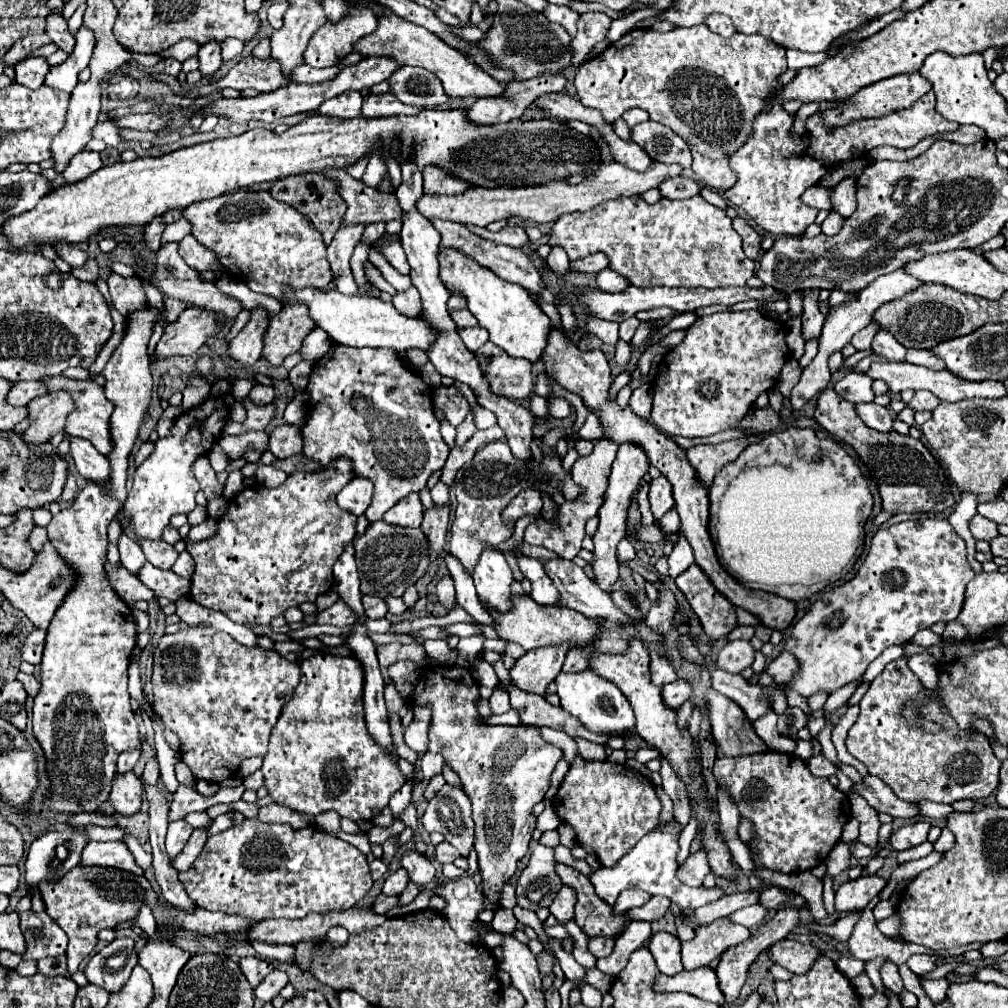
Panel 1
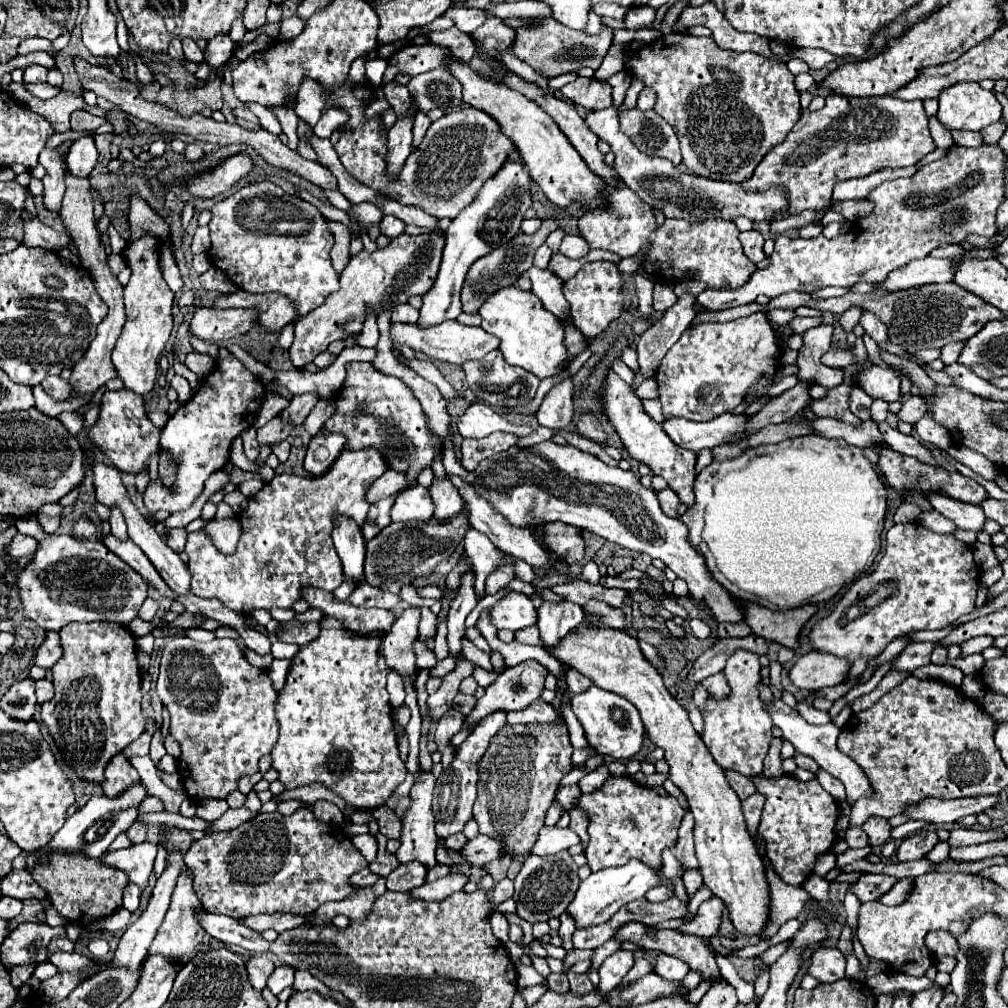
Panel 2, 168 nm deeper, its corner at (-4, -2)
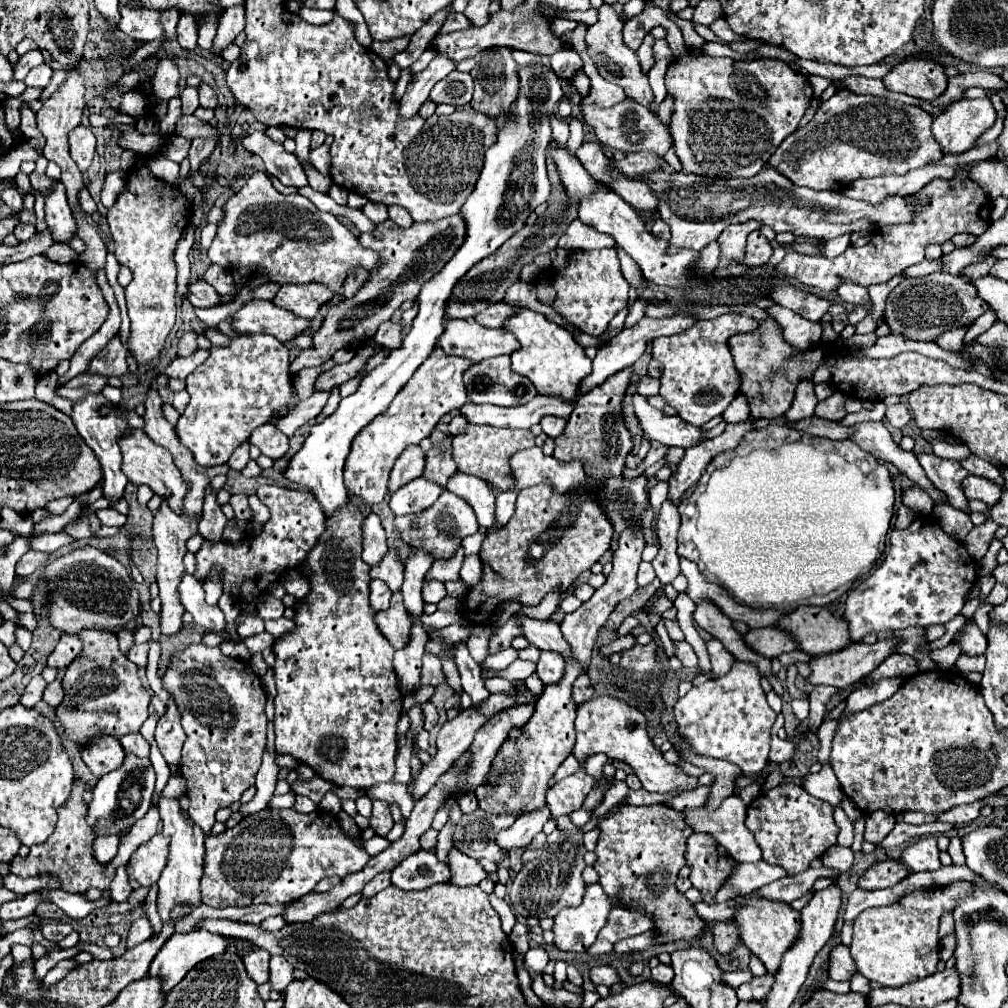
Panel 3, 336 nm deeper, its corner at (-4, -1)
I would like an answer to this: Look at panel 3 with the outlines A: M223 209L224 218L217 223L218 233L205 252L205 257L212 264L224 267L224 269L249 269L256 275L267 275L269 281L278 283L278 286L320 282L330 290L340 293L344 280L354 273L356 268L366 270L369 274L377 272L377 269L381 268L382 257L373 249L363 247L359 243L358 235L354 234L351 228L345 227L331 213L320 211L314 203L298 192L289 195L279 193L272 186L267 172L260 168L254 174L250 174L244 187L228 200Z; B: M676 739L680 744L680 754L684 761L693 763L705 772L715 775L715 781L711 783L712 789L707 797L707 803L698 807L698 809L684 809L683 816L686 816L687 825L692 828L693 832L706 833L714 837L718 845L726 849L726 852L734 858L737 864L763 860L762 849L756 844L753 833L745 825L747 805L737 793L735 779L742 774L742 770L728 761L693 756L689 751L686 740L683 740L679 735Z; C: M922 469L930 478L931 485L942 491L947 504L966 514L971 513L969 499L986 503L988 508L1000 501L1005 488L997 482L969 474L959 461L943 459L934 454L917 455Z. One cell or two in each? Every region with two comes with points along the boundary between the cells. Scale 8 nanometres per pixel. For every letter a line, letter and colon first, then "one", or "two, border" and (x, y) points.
A: one
B: two, border (736, 793), (726, 796), (716, 808), (708, 809), (705, 806), (706, 804)
C: two, border (968, 473), (961, 483), (961, 489), (968, 499)

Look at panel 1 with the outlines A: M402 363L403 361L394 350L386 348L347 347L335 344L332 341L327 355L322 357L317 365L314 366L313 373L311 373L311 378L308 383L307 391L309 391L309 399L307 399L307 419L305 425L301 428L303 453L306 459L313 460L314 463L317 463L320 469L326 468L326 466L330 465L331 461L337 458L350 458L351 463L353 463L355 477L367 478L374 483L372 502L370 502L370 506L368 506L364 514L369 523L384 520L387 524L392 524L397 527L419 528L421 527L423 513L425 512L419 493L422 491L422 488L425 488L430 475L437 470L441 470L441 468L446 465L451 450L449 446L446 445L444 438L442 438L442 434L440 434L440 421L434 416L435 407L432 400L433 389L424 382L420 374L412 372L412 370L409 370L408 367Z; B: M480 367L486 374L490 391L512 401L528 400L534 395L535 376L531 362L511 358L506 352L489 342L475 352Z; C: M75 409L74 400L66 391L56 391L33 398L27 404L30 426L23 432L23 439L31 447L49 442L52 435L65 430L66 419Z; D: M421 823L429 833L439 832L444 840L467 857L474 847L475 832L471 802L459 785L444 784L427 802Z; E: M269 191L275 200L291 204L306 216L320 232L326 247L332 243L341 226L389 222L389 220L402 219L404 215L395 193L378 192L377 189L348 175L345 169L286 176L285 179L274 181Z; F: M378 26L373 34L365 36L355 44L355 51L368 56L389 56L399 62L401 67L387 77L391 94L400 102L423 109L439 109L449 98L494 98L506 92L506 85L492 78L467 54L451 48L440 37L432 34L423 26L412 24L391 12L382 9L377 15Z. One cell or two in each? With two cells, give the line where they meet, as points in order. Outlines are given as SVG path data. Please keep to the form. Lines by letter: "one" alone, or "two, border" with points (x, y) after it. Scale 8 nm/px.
A: two, border (419, 492), (414, 491), (402, 497), (384, 513), (381, 517), (382, 519)
B: one
C: one
D: one
E: two, border (321, 173), (336, 183), (336, 190), (344, 199), (346, 208), (342, 217), (342, 225)
F: two, border (401, 65), (418, 66), (431, 71), (441, 81), (443, 90), (451, 96)

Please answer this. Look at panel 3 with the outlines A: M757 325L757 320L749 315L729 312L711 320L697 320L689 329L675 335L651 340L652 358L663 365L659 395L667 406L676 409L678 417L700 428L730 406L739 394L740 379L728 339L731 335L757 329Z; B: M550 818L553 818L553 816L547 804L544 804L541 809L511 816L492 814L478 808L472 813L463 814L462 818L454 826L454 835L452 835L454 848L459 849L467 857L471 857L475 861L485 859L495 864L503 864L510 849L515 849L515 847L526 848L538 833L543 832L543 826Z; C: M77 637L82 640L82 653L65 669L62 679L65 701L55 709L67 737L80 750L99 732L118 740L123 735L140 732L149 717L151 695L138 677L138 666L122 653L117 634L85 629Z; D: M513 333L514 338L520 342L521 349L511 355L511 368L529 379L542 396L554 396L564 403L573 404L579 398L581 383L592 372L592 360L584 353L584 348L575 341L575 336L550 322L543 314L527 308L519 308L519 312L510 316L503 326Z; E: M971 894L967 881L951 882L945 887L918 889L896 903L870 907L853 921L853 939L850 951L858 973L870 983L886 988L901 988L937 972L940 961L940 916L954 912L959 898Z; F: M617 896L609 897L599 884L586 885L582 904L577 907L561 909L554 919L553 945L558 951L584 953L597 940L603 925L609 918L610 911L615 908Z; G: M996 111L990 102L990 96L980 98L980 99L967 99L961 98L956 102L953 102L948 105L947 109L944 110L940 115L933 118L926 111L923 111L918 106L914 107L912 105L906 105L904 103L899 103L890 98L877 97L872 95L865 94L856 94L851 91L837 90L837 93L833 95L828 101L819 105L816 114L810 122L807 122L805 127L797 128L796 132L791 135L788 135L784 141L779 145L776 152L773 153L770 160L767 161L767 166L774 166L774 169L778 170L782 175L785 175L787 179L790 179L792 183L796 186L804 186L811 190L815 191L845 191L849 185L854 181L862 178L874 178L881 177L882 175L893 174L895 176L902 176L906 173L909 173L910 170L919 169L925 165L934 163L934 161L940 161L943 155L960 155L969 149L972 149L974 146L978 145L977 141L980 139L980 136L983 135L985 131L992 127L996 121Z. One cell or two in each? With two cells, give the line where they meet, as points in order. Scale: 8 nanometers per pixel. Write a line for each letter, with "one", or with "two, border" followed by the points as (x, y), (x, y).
A: one
B: two, border (520, 815), (509, 827), (502, 829), (496, 835), (496, 841), (508, 850)
C: one
D: one
E: one
F: one
G: two, border (933, 118), (930, 132), (943, 154)

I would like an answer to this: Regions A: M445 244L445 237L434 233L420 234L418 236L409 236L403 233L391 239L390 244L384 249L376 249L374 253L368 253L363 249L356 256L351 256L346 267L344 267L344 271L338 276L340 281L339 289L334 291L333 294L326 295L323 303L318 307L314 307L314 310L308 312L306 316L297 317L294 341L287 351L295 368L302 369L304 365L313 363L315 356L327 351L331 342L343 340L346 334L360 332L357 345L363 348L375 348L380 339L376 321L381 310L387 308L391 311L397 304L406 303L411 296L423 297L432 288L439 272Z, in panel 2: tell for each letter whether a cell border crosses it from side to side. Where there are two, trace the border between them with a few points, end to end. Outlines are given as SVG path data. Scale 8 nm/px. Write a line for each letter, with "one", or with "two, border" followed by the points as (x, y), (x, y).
A: two, border (376, 317), (372, 311), (373, 309), (367, 306), (363, 311), (365, 318), (361, 331)

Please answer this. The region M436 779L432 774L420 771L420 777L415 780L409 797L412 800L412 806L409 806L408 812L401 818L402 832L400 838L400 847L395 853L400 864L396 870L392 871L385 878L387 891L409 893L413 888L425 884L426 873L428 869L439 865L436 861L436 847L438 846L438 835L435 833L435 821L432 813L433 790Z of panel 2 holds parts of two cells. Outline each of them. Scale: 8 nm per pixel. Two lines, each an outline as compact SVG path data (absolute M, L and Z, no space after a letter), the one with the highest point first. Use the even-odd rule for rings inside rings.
M420 771L420 777L415 780L409 797L412 800L412 806L409 806L408 812L401 818L402 832L400 838L400 847L395 853L400 864L408 864L408 862L420 862L426 869L432 869L439 865L436 861L436 847L438 846L438 835L435 833L435 821L432 813L433 790L435 788L436 779L432 774Z
M408 862L399 864L396 870L392 871L385 878L387 891L409 893L413 888L425 884L428 869L420 862Z

